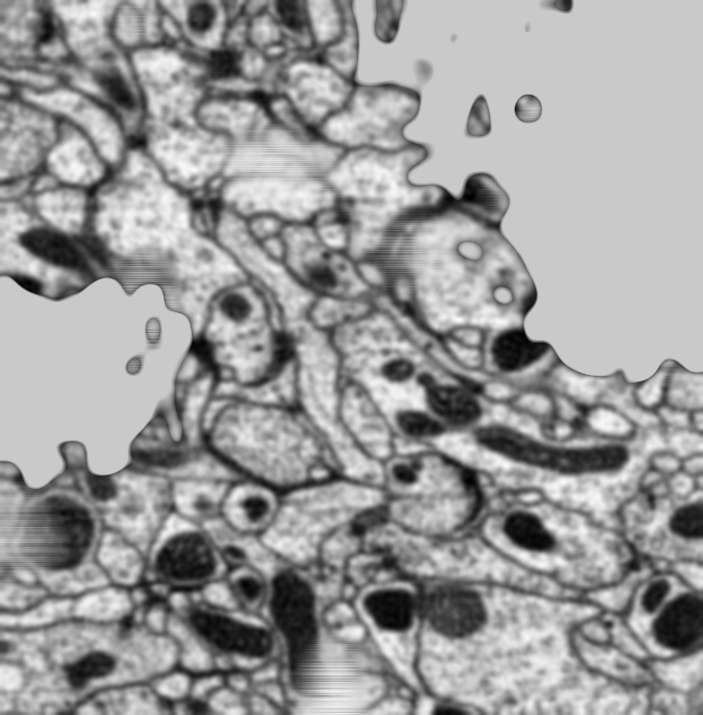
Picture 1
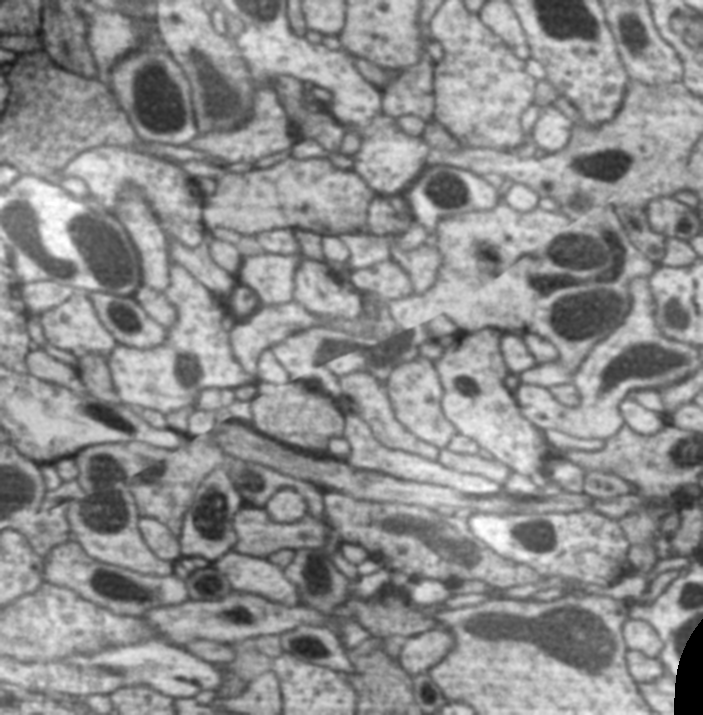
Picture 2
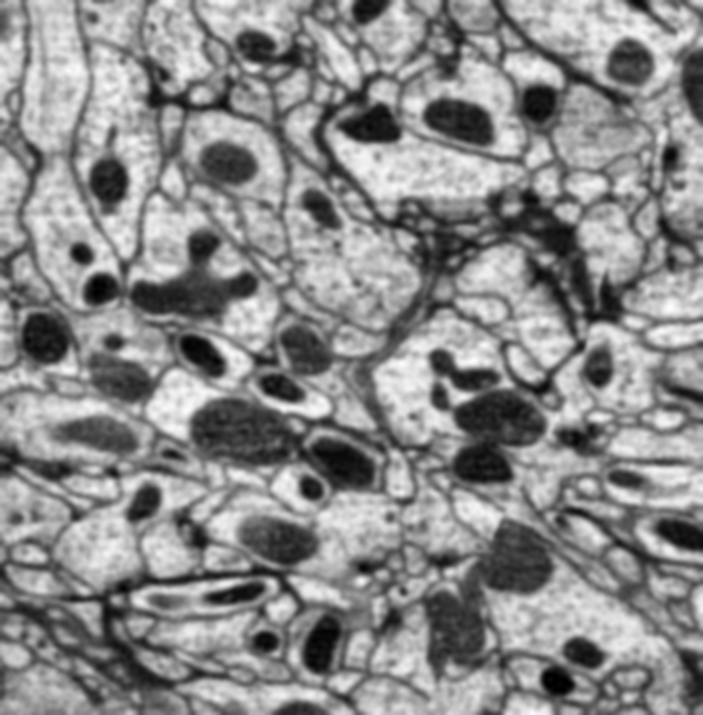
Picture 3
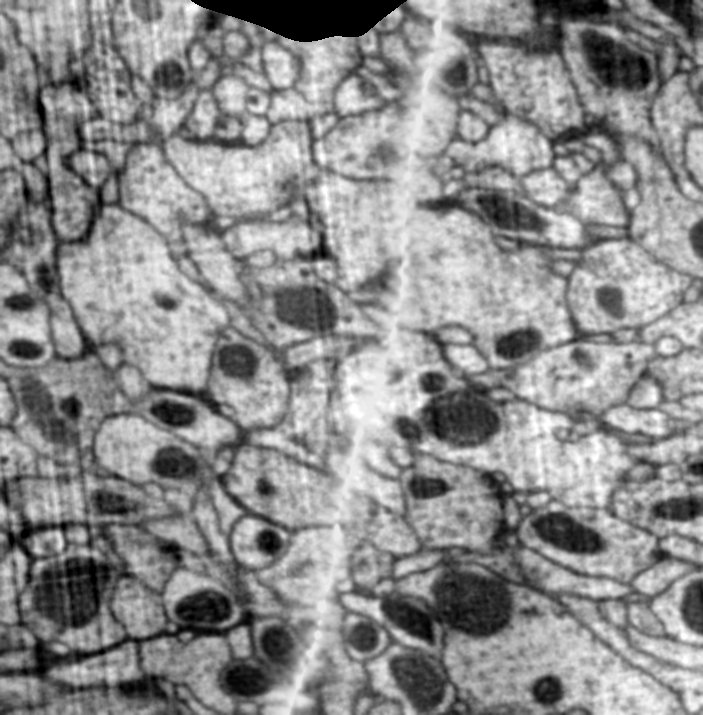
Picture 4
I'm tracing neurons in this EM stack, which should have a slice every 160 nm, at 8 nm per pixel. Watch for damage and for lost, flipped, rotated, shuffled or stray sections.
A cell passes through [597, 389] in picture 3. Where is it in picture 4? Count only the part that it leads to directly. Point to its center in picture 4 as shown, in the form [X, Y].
[582, 378]

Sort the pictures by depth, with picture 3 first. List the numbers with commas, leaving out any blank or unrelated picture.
3, 4, 1, 2

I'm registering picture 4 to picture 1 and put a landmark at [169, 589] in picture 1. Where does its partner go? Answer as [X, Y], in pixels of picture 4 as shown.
[193, 637]

